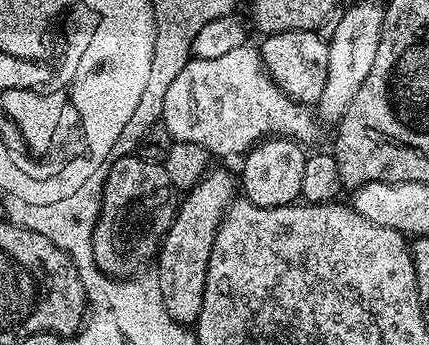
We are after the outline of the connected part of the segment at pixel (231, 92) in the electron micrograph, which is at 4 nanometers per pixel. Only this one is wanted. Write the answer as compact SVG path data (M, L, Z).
M254 45L232 49L230 53L225 53L221 57L188 59L181 73L177 73L177 77L173 77L169 85L161 121L169 129L174 142L201 145L201 149L205 149L211 157L215 155L242 157L256 143L268 137L286 137L294 139L300 145L308 145L307 143L313 142L318 137L320 123L316 112L308 104L290 99L272 81L270 73L263 68L260 48Z

